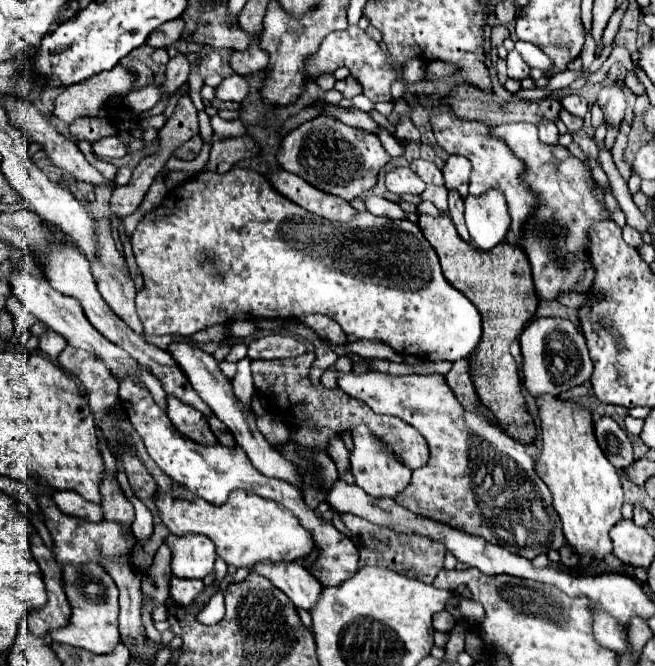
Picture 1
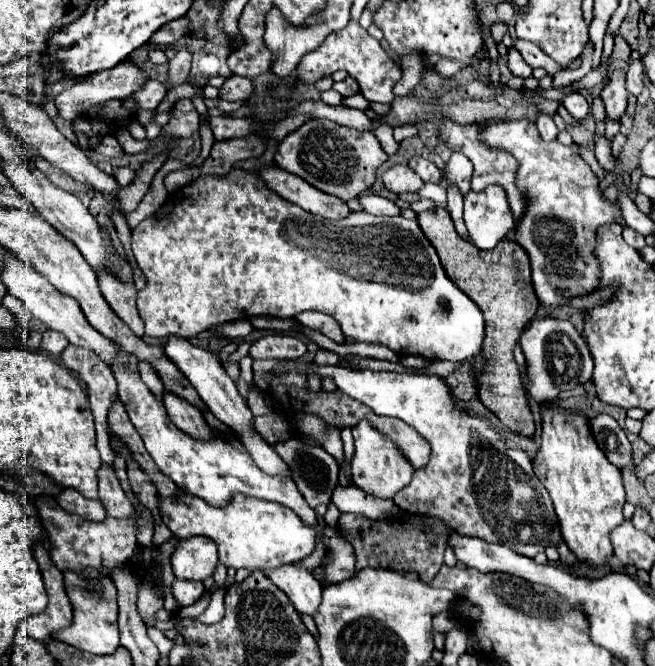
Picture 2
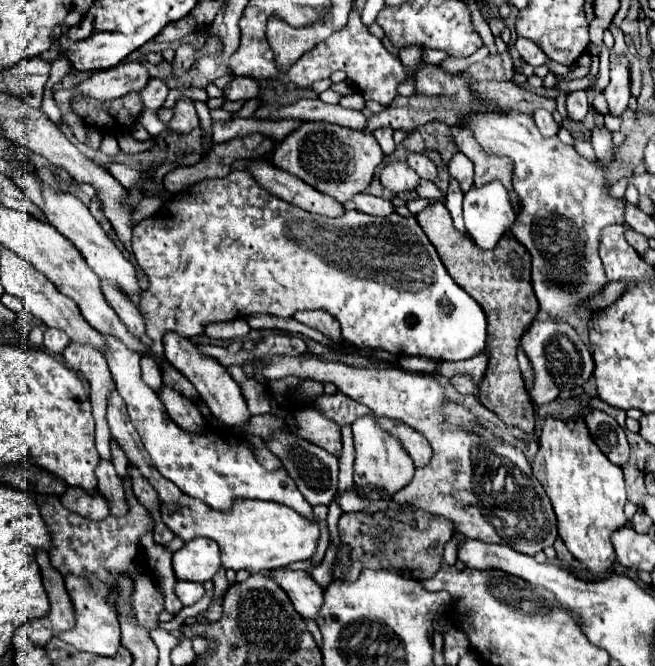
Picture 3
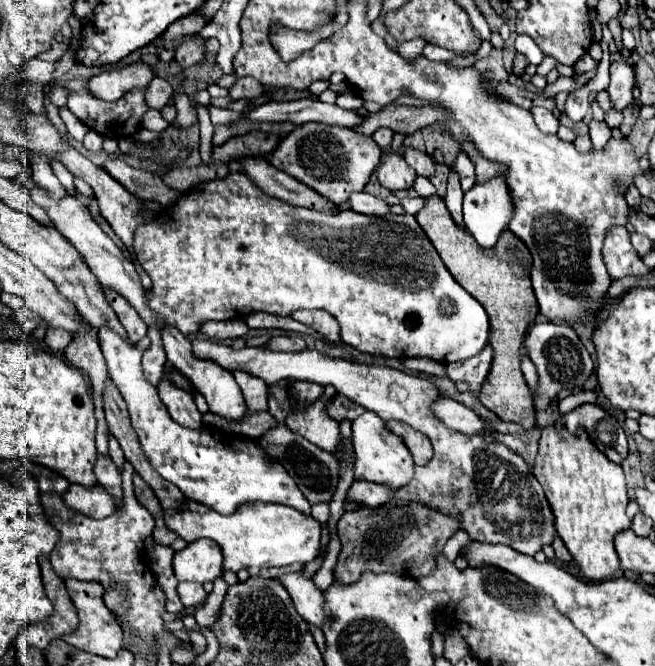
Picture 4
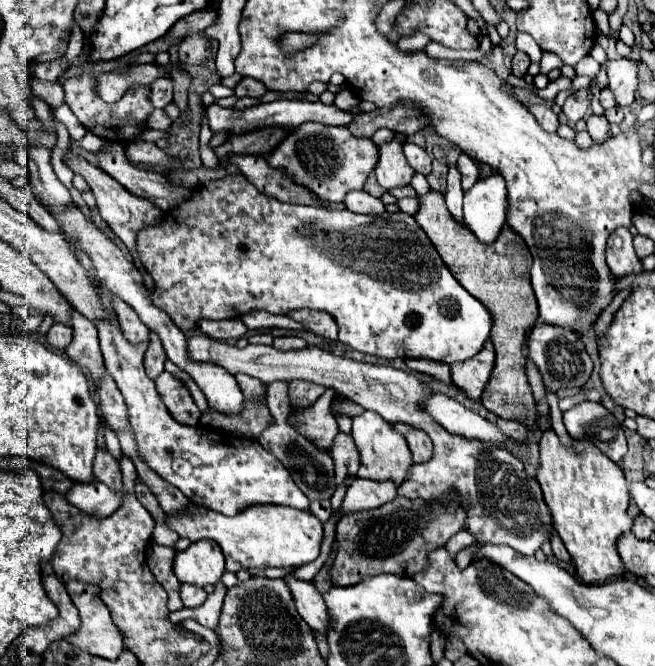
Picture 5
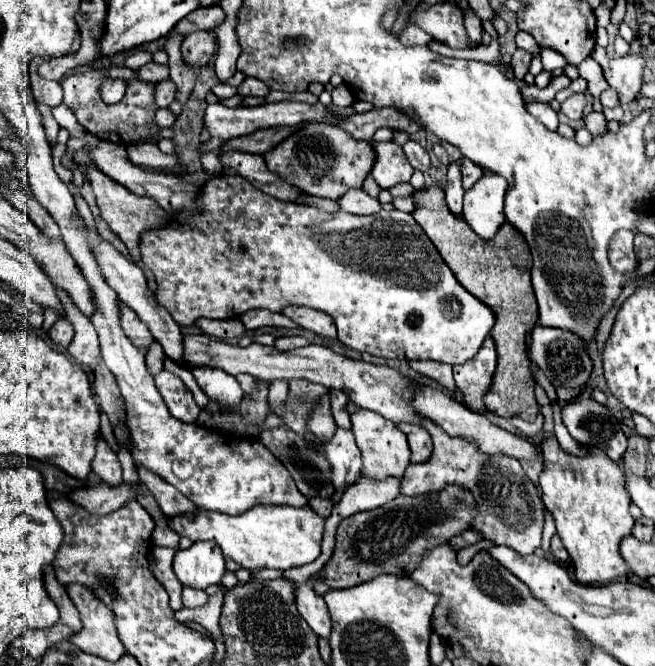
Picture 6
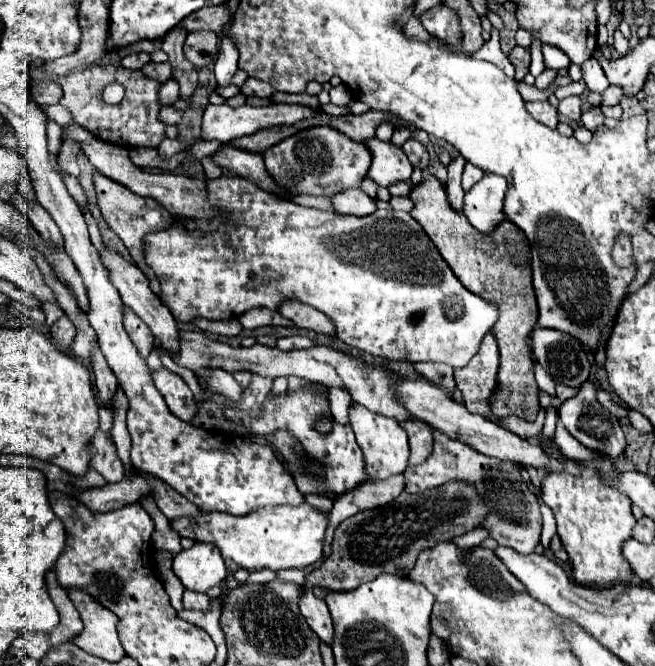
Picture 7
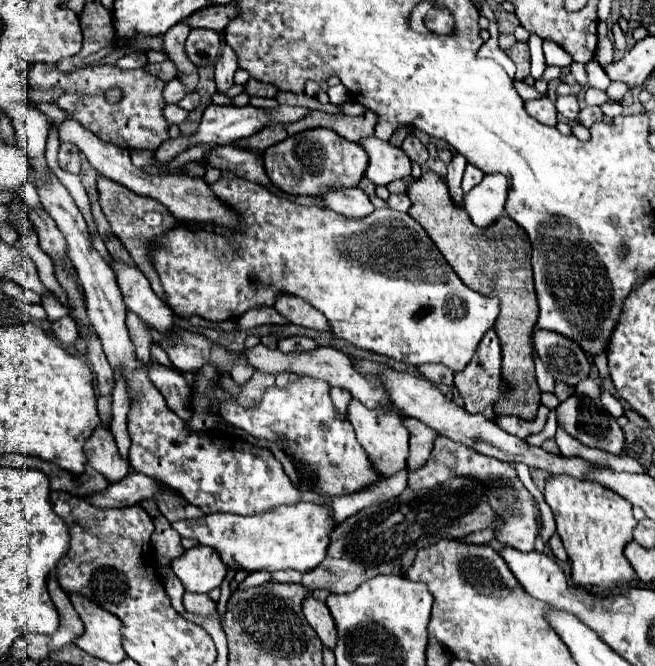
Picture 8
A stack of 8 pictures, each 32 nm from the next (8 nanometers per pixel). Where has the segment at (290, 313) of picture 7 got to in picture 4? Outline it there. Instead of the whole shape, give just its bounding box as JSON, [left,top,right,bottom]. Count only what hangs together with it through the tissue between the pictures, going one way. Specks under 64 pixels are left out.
[292,310,340,342]

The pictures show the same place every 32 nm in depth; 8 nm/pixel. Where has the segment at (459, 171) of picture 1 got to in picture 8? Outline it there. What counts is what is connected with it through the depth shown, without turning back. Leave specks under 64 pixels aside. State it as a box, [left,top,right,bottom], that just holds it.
[462,164,484,192]

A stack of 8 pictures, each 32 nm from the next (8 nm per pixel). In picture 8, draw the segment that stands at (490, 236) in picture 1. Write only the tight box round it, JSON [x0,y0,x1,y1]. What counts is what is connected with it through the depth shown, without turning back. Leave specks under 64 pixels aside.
[464,174,508,228]

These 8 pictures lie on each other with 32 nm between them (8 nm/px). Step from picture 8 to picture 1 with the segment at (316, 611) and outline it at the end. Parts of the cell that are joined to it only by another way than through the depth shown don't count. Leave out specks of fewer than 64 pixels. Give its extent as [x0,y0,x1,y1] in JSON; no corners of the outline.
[252,560,322,610]

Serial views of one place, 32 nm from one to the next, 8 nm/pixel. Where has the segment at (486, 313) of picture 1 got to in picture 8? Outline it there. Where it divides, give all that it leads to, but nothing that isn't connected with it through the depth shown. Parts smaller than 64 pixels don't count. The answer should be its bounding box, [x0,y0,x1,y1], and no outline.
[408,174,540,420]

